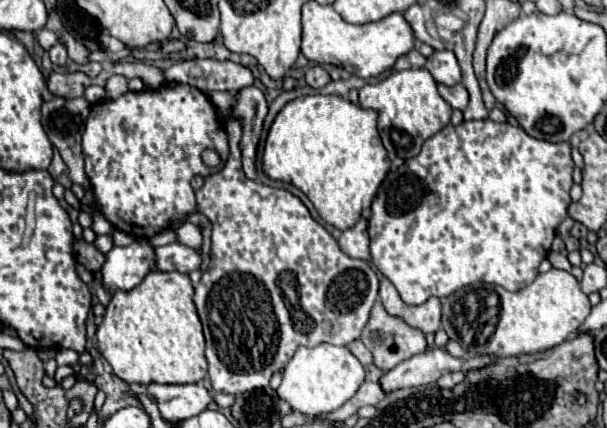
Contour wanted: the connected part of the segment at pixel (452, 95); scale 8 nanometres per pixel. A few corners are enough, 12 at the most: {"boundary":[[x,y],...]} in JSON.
{"boundary":[[459,83],[453,87],[439,85],[439,95],[463,111],[469,103],[467,89]]}

